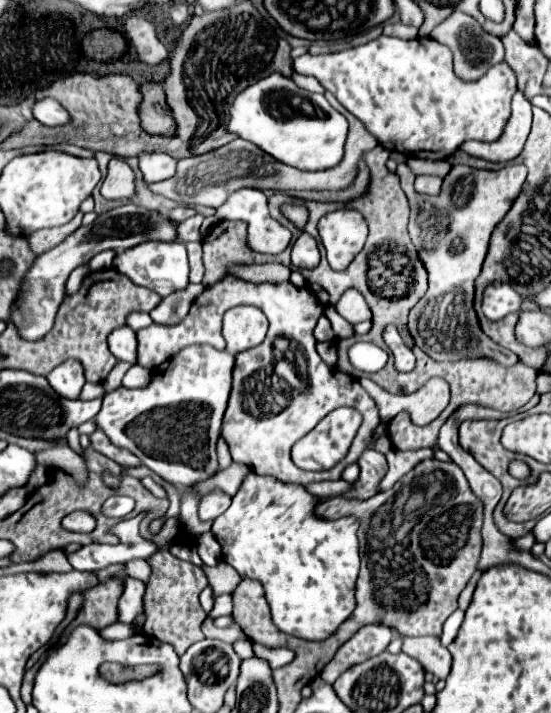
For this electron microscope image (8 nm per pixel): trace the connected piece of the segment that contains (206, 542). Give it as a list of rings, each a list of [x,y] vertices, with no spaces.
[[[205,532],[205,534],[199,538],[197,546],[199,546],[199,556],[201,556],[201,560],[203,560],[207,566],[217,566],[217,564],[221,562],[221,546],[219,546],[219,542],[213,538],[211,532]]]

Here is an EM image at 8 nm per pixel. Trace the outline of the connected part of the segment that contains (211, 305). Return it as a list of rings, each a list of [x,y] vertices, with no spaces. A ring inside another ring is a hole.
[[[237,278],[229,280],[221,280],[213,286],[209,286],[199,298],[195,298],[191,305],[189,316],[179,322],[177,326],[159,326],[159,324],[151,324],[145,330],[137,332],[137,364],[153,370],[157,366],[161,366],[165,360],[169,360],[173,354],[177,354],[177,350],[183,350],[185,346],[191,344],[209,344],[217,350],[225,348],[225,340],[221,336],[221,320],[223,314],[239,304],[251,304],[257,306],[265,312],[267,320],[269,320],[269,332],[265,338],[263,346],[255,346],[251,350],[239,352],[235,354],[235,368],[233,368],[233,390],[231,390],[231,398],[229,398],[229,406],[223,418],[223,430],[221,434],[225,436],[225,440],[229,442],[231,448],[231,456],[233,462],[245,464],[249,466],[255,474],[269,474],[275,476],[283,482],[297,482],[297,484],[313,484],[313,482],[323,482],[323,480],[341,480],[341,472],[359,460],[359,456],[363,454],[363,450],[371,448],[375,438],[369,438],[369,434],[373,434],[373,430],[377,430],[377,426],[381,426],[381,416],[377,410],[377,404],[373,402],[373,398],[363,390],[363,386],[349,374],[335,370],[335,368],[327,368],[327,364],[319,358],[315,346],[317,340],[313,336],[313,330],[317,326],[319,316],[323,314],[323,304],[317,302],[315,294],[309,288],[295,288],[291,282],[283,282],[283,284],[251,284],[251,282],[239,282]],[[283,342],[283,350],[277,350],[275,344]],[[339,406],[351,406],[355,410],[359,410],[363,414],[362,424],[359,427],[349,452],[336,466],[330,470],[311,472],[299,469],[293,460],[291,460],[291,448],[297,440],[301,440],[305,434],[309,434],[329,412],[333,412]]]

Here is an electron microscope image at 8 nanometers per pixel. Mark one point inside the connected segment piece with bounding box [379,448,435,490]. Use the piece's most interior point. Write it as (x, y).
(399, 463)

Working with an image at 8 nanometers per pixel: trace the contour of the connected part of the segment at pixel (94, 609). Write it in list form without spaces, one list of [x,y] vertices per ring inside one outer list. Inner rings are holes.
[[[113,576],[109,582],[83,590],[83,606],[77,612],[71,626],[89,624],[95,630],[103,630],[117,622],[117,602],[123,594],[123,578]]]

